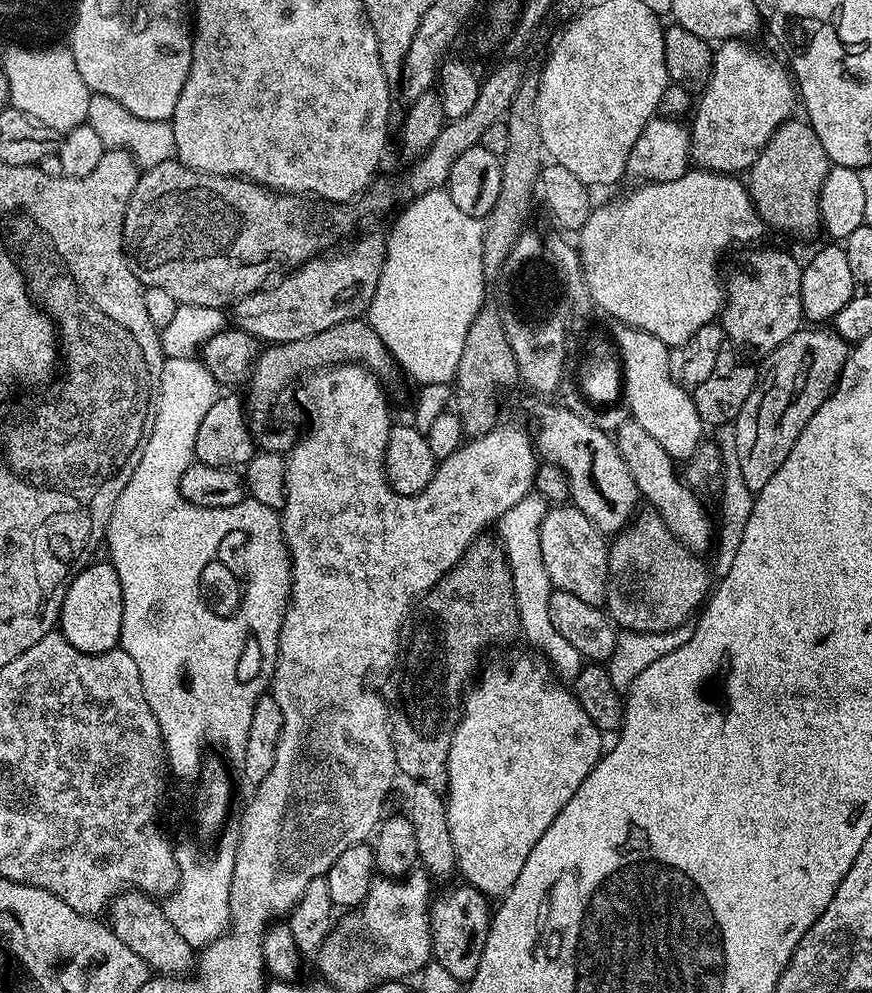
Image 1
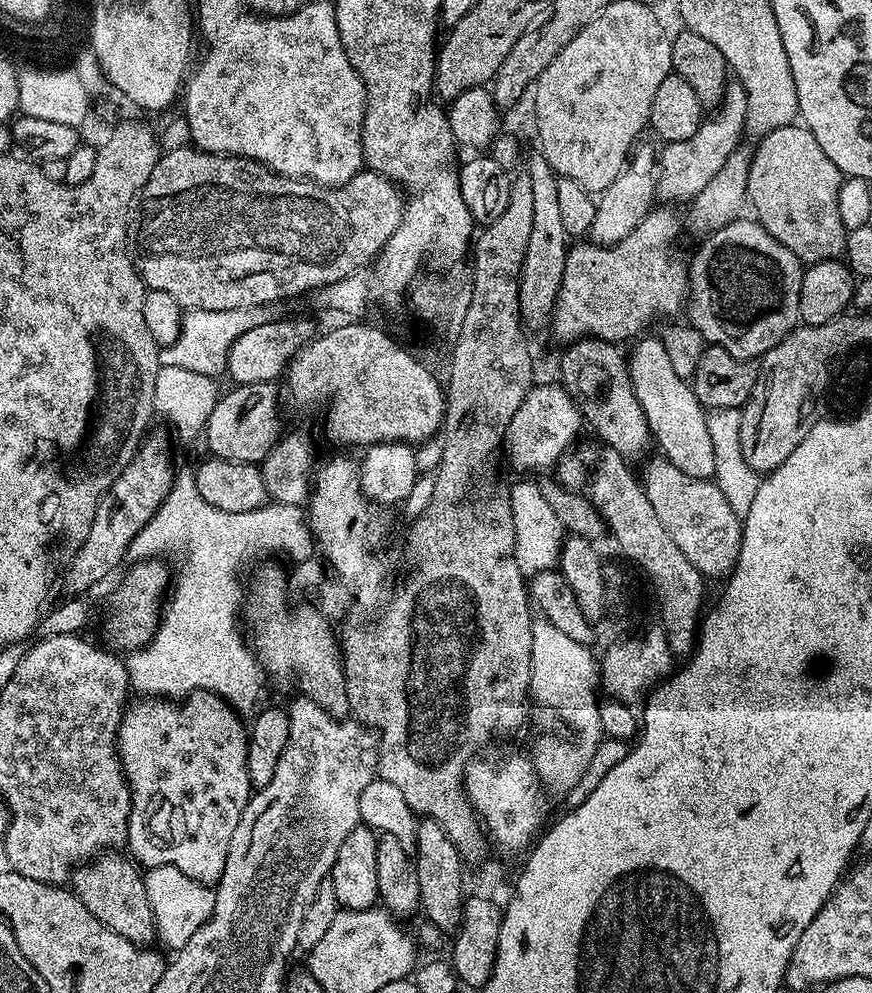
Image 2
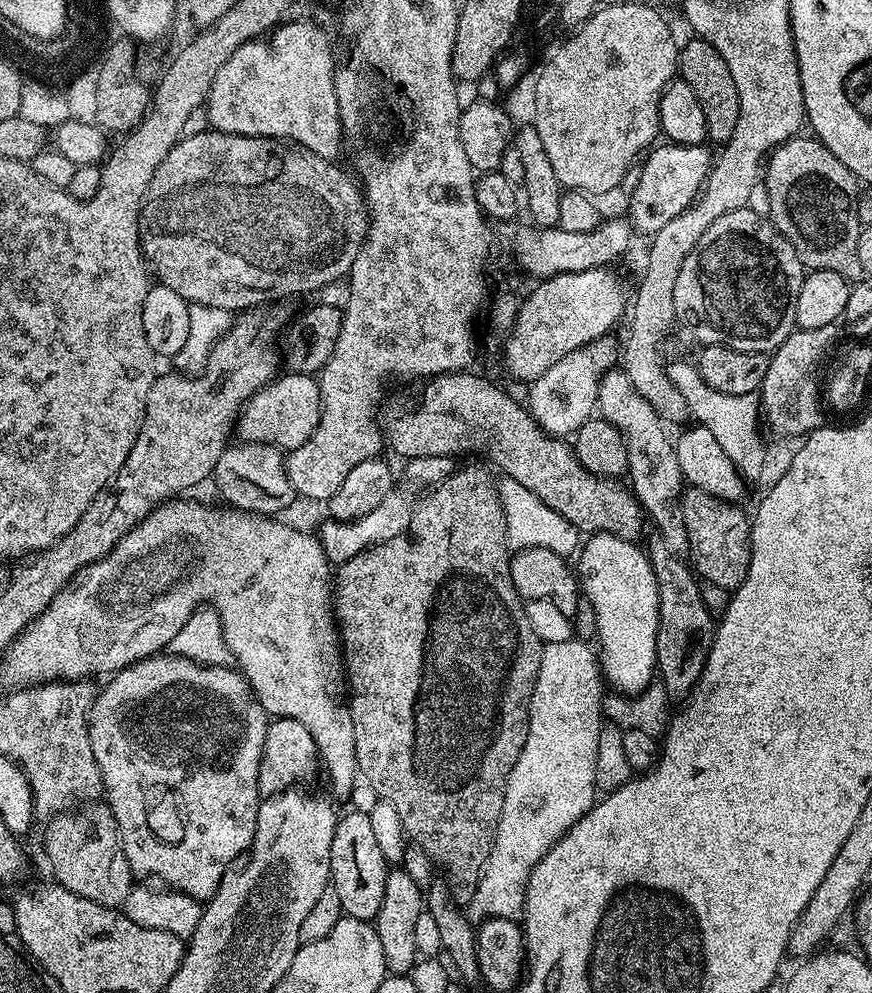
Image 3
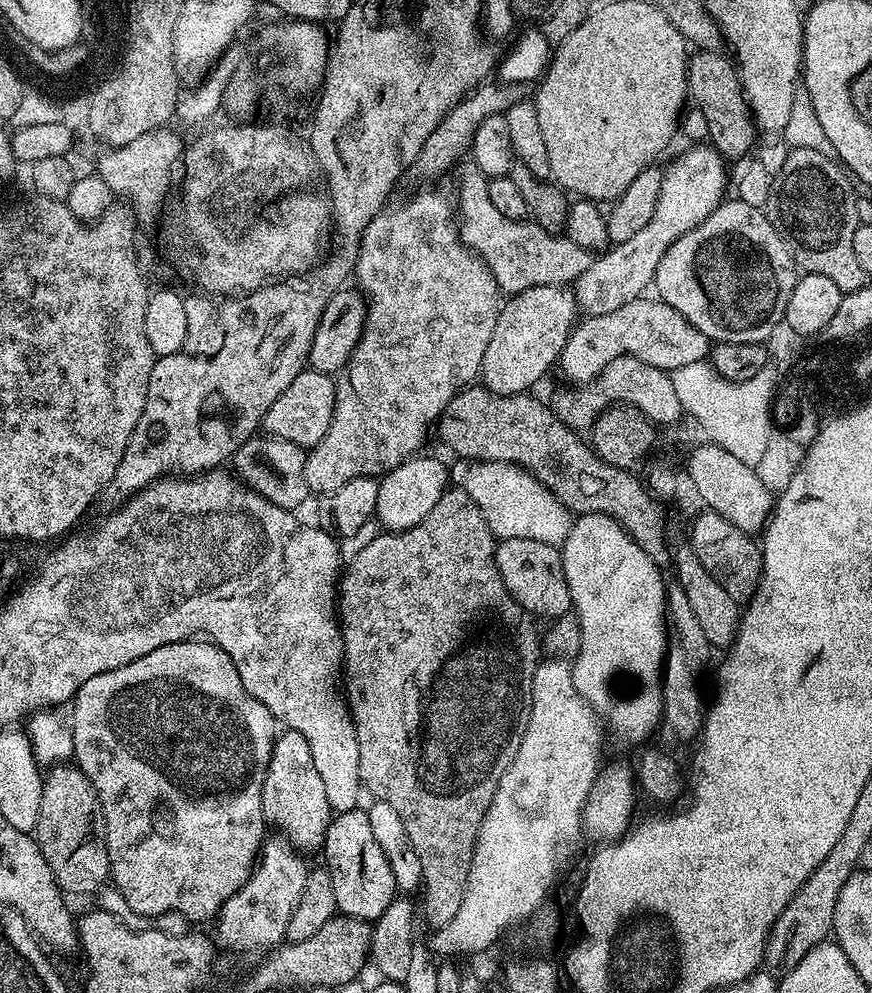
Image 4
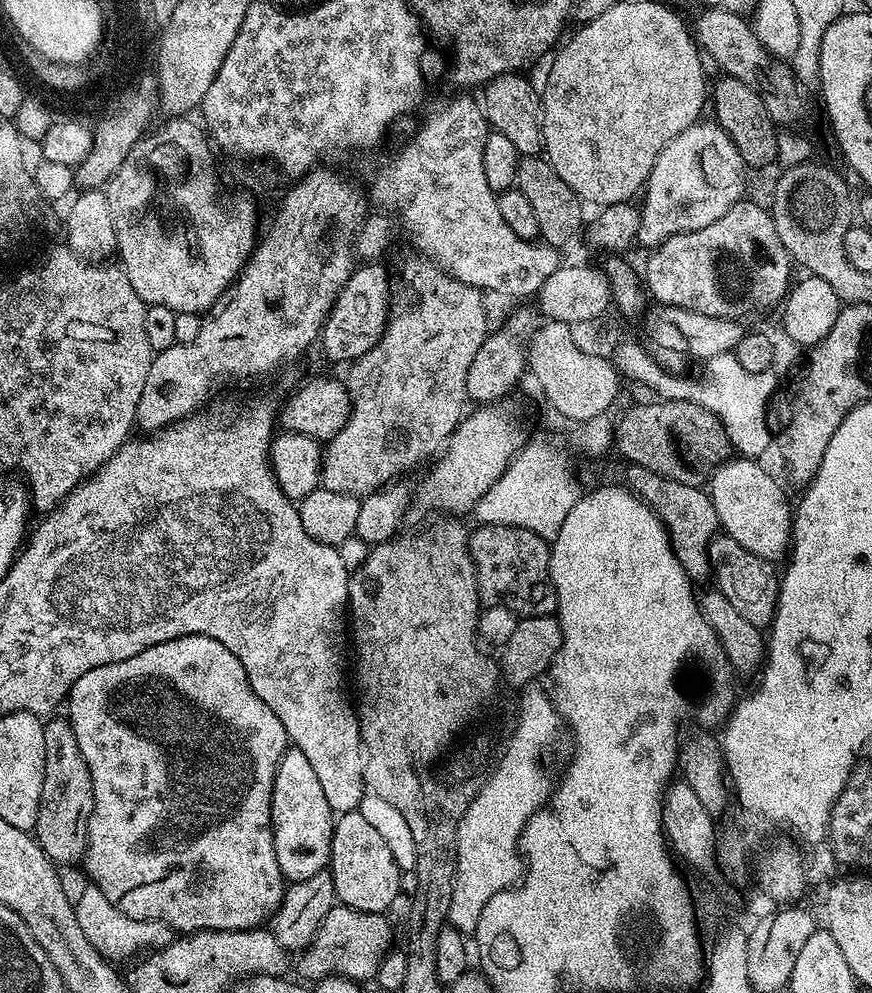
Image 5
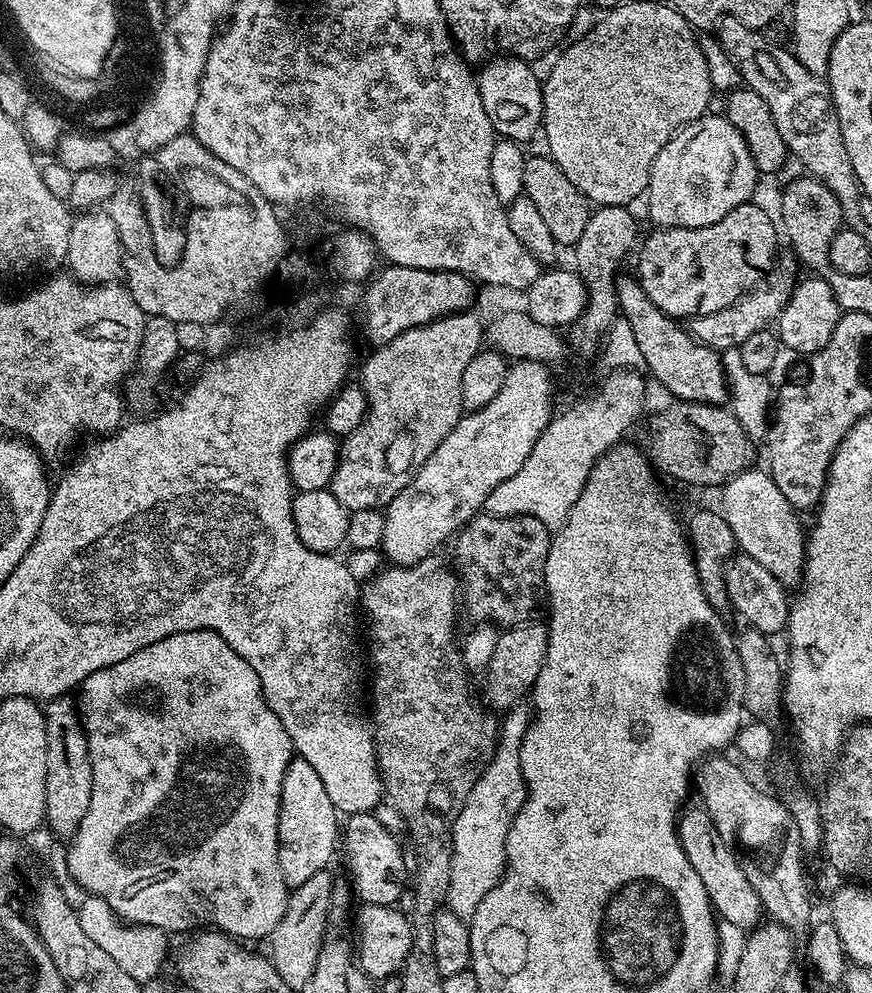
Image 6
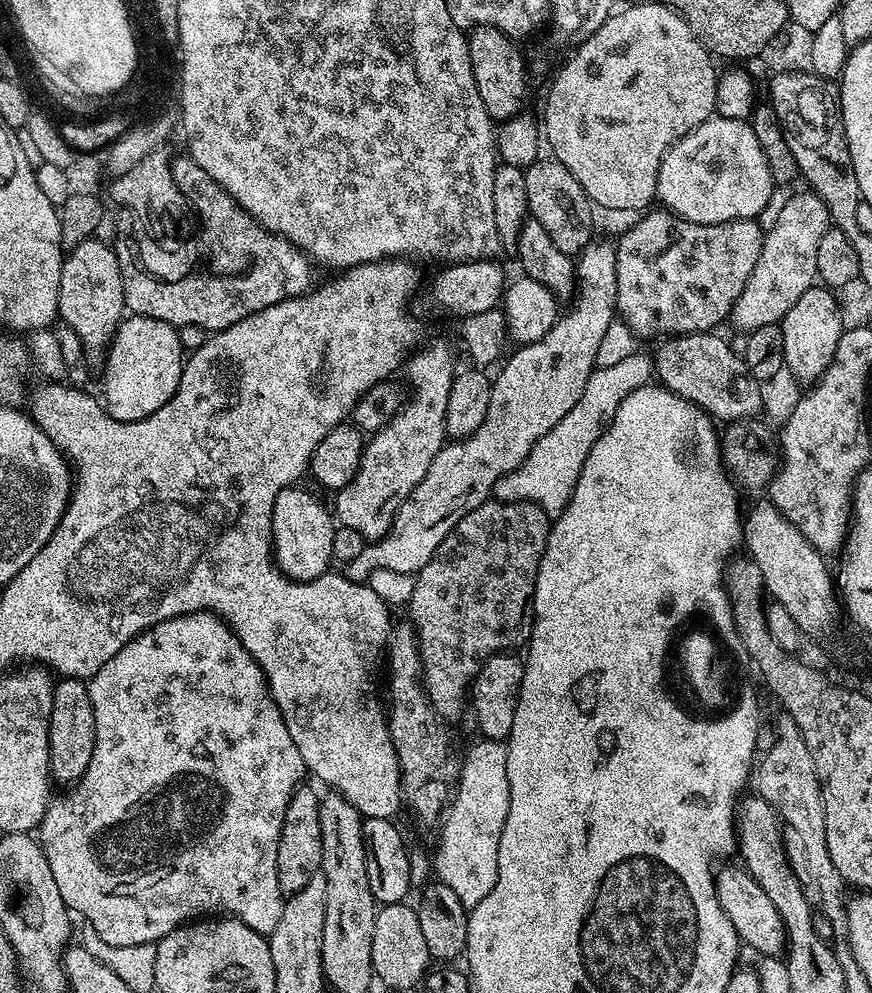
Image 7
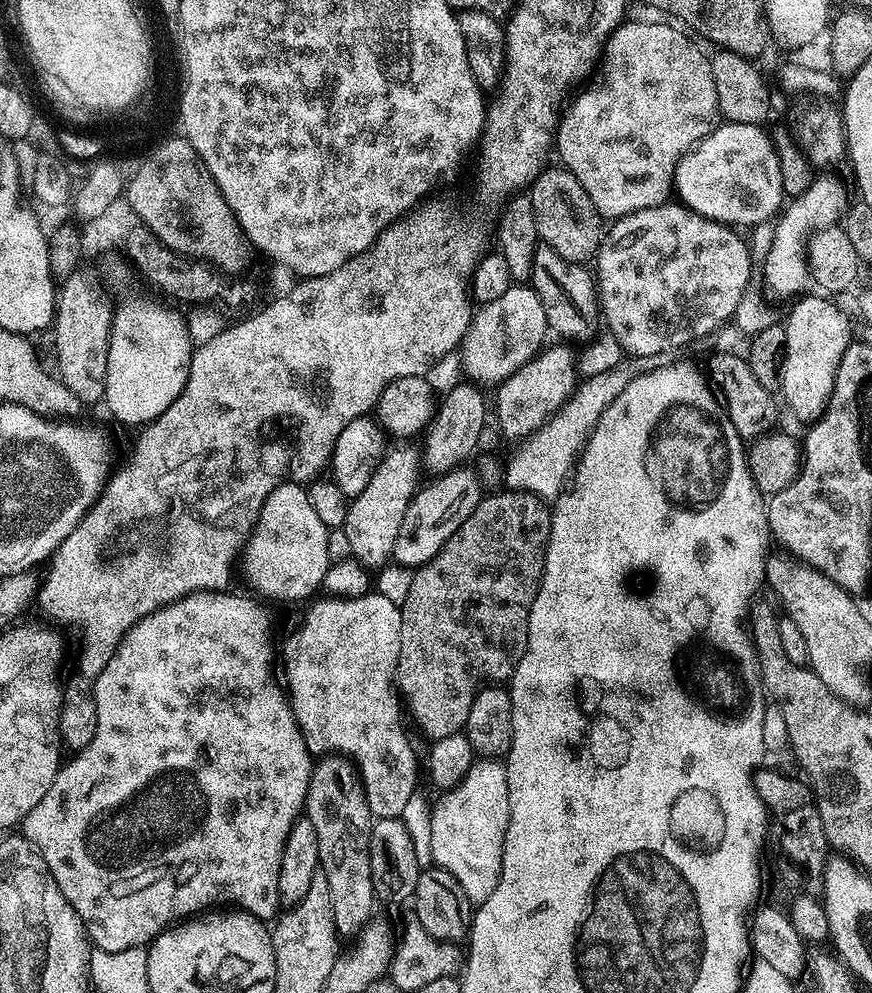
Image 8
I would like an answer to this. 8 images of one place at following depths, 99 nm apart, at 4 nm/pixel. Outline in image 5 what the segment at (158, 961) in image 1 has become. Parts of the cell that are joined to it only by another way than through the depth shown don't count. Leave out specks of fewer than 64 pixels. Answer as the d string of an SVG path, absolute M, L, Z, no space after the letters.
M49 719L44 724L44 745L46 746L46 766L42 778L42 798L38 806L38 818L34 835L43 850L53 864L79 865L88 851L88 827L94 810L94 786L90 778L90 770L86 766L86 758L82 758L82 750L78 750L78 738L74 738L74 730L67 719Z

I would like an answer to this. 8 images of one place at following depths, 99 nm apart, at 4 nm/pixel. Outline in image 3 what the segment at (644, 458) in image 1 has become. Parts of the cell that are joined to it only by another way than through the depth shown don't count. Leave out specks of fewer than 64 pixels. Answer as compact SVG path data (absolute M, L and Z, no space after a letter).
M689 489L681 499L689 557L695 573L705 582L727 592L735 591L749 572L751 523L749 517L729 501L714 498L700 489Z

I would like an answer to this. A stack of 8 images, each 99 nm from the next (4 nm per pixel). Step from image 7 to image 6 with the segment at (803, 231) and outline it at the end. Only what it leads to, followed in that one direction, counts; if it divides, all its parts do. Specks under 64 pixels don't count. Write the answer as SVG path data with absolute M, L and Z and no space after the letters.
M778 272L769 275L763 286L753 288L745 296L740 296L733 304L726 306L726 310L691 317L686 324L687 331L697 342L708 348L723 350L728 347L740 347L742 342L746 342L746 338L750 338L750 334L758 334L758 330L768 328L771 320L772 323L779 321L780 312L791 298L794 279L792 280L788 272Z

